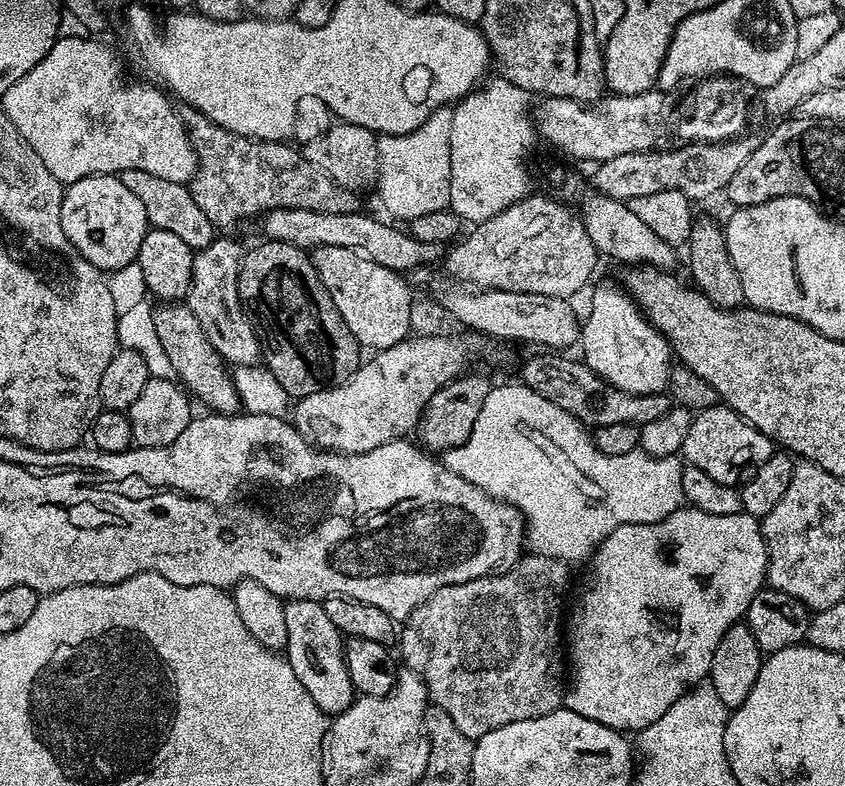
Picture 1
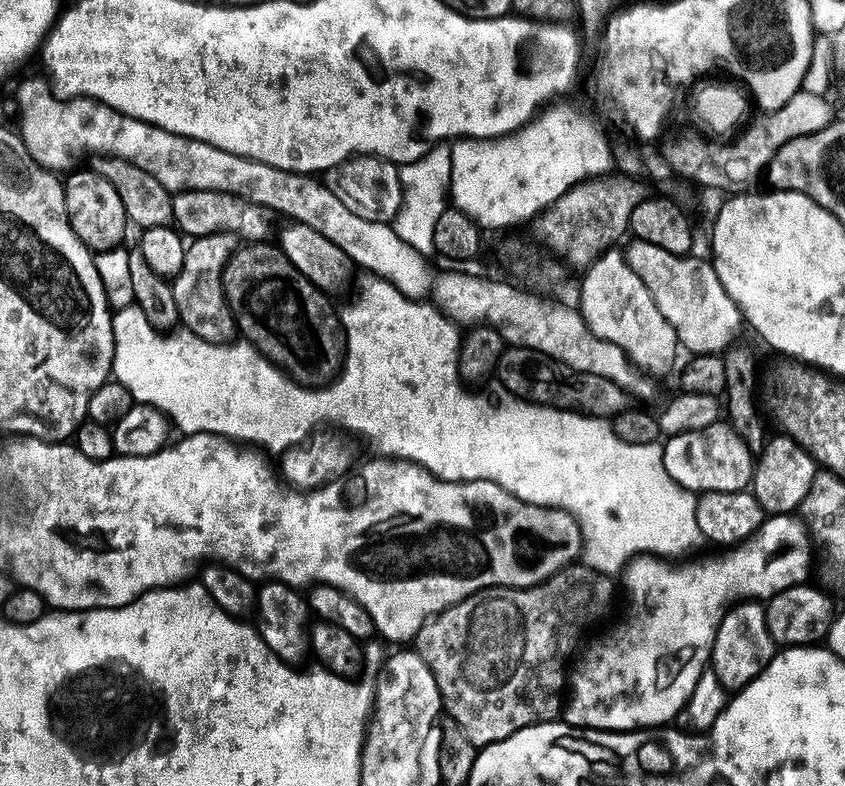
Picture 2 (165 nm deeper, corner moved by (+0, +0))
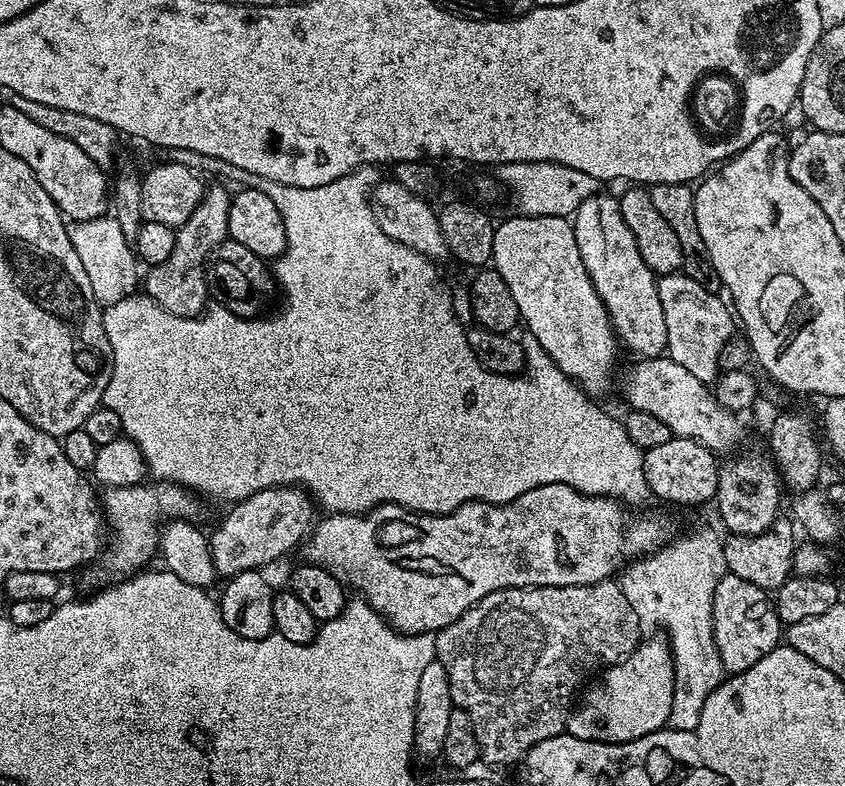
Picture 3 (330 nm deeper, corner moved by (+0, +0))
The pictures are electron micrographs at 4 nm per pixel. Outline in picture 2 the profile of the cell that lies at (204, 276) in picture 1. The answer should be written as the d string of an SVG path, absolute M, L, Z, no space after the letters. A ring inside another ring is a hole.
M210 232L197 236L185 247L182 270L171 281L179 323L211 344L229 343L237 335L236 319L224 293L224 268L238 247L232 232ZM233 335L233 336L232 336Z

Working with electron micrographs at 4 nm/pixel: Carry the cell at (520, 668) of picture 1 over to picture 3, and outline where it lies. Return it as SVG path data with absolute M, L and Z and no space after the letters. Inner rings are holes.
M615 579L583 584L582 586L542 586L541 588L503 588L494 594L486 594L478 603L472 604L450 626L446 626L436 637L436 659L442 666L446 666L446 674L450 678L450 694L455 707L470 714L470 726L474 726L474 738L478 738L480 747L480 759L486 764L499 766L499 764L512 764L523 761L526 753L538 742L546 738L554 738L561 735L568 726L568 713L574 707L574 701L581 691L580 683L588 675L599 673L611 664L620 664L640 644L642 629L640 616L634 614L634 610L627 600L626 594L622 594L619 583Z

